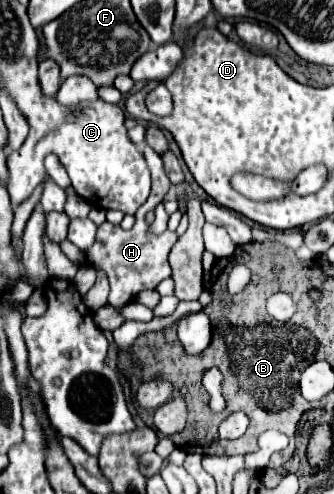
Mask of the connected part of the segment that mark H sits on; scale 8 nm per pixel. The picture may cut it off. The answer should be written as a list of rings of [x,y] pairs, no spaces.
[[[150,146],[142,148],[142,154],[146,158],[148,170],[151,174],[151,191],[146,202],[140,206],[135,213],[135,224],[132,230],[122,230],[120,226],[114,226],[110,222],[104,222],[98,232],[96,232],[96,240],[92,244],[92,248],[84,250],[84,258],[88,266],[100,268],[106,272],[112,292],[110,292],[110,302],[112,306],[124,306],[130,300],[134,300],[138,296],[138,292],[146,290],[154,290],[162,280],[170,278],[172,270],[168,264],[168,252],[174,246],[174,242],[178,240],[176,232],[164,232],[160,236],[152,236],[148,234],[148,224],[146,224],[146,215],[149,211],[153,211],[156,206],[162,202],[165,194],[168,192],[171,182],[162,166],[162,158],[158,152],[154,152]]]

